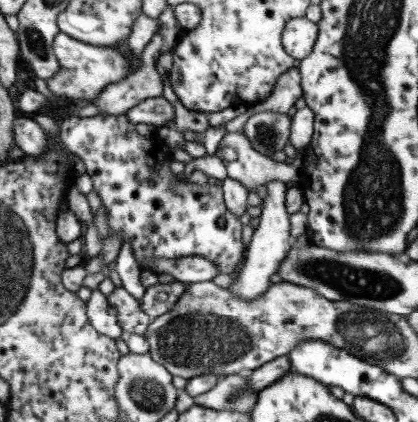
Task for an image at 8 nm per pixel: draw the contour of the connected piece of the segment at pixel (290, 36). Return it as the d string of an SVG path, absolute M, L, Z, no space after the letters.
M304 17L292 18L284 27L282 44L284 50L295 58L302 60L310 54L318 36L318 25Z

